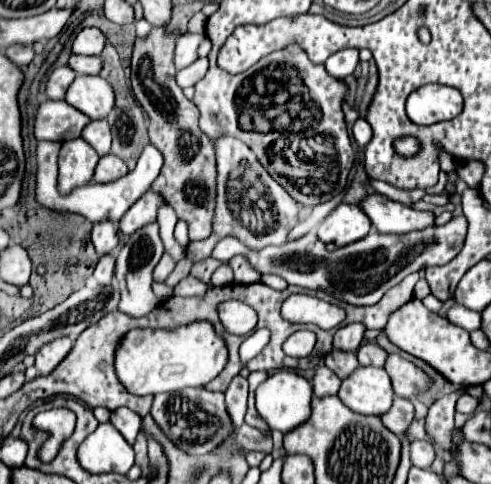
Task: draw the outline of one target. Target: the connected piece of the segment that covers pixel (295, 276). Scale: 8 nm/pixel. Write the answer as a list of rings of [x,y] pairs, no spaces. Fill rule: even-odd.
[[[464,216],[452,218],[444,226],[430,226],[422,232],[412,232],[412,236],[388,236],[380,232],[370,232],[366,238],[336,248],[332,252],[326,250],[326,244],[314,236],[306,234],[294,242],[286,242],[282,246],[270,246],[262,252],[250,252],[244,248],[242,242],[228,236],[220,240],[212,252],[212,258],[216,260],[230,260],[236,254],[250,256],[250,262],[262,272],[262,274],[278,274],[288,284],[312,288],[312,290],[324,290],[344,302],[368,306],[376,304],[386,290],[390,290],[394,284],[398,284],[404,276],[418,272],[426,266],[442,266],[450,262],[464,246],[468,222]]]

